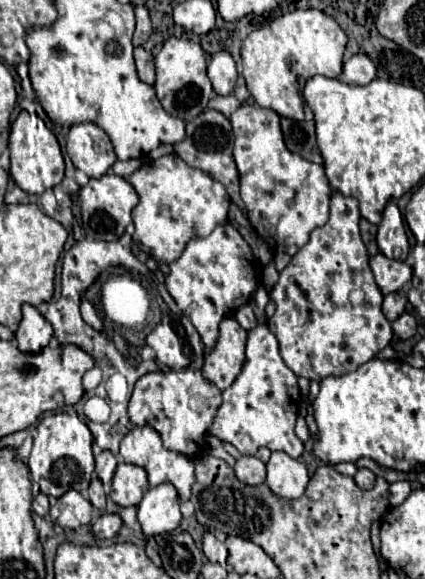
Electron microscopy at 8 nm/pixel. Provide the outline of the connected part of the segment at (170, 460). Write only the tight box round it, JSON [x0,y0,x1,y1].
[120,425,194,499]

